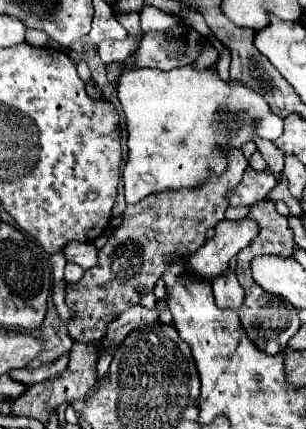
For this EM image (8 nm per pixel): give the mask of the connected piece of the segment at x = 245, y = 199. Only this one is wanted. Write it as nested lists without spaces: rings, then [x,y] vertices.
[[[247,166],[243,180],[237,184],[235,190],[229,192],[229,202],[231,206],[253,206],[259,200],[265,200],[275,184],[277,182],[269,170],[255,172],[251,166]]]

